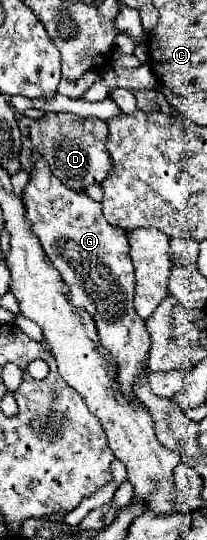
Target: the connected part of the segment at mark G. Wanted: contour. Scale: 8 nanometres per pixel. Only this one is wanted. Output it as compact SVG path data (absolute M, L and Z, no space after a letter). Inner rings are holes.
M37 152L31 154L31 162L33 168L23 190L23 202L27 218L33 222L33 232L69 286L69 302L75 308L85 308L95 318L101 344L117 362L117 382L123 392L135 400L133 380L147 362L151 340L145 320L133 308L135 270L129 256L127 232L111 226L103 218L101 204L91 200L85 192L67 190Z

